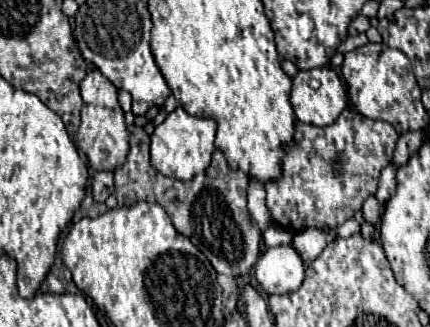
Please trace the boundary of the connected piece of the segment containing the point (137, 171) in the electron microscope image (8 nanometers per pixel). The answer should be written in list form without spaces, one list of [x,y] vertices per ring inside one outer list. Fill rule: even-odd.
[[[128,125],[130,151],[126,163],[114,169],[116,199],[120,205],[132,205],[136,201],[158,203],[172,217],[178,233],[188,237],[212,263],[216,273],[236,277],[246,275],[260,253],[260,237],[256,221],[252,221],[246,207],[246,187],[248,177],[240,169],[232,169],[222,151],[214,151],[210,167],[196,175],[192,181],[178,181],[162,175],[150,163],[150,137],[142,127]]]

